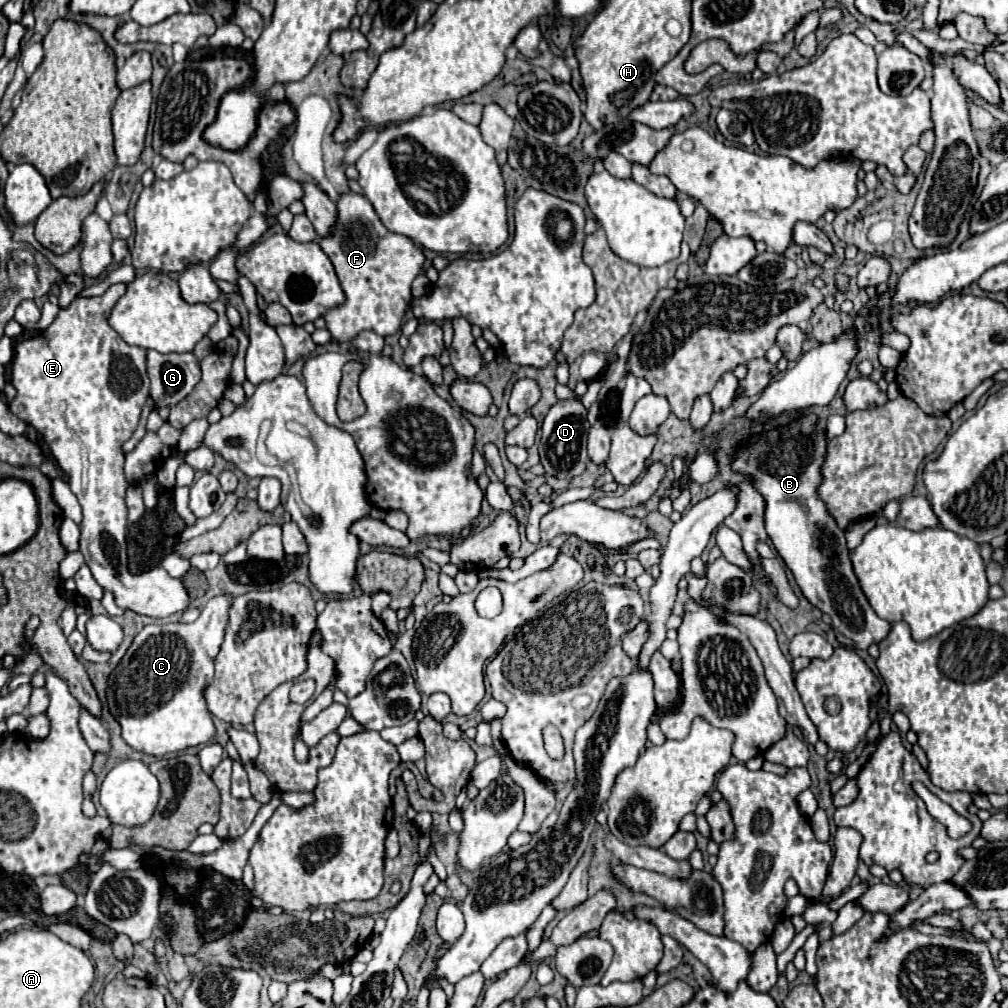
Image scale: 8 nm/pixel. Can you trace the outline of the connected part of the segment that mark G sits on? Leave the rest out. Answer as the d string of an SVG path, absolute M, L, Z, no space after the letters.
M148 351L148 377L150 377L150 397L154 399L156 407L174 407L180 403L200 381L200 361L194 353L158 353Z

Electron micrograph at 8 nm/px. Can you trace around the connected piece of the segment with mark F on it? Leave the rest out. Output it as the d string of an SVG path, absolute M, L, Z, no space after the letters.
M350 191L350 193L344 193L336 201L336 205L338 205L338 223L336 223L330 237L320 239L320 245L322 245L324 253L330 257L330 261L334 263L334 269L338 273L338 279L340 279L340 285L344 289L346 301L344 301L342 307L330 309L326 315L322 315L324 321L326 321L326 329L340 343L342 341L352 341L356 337L356 333L360 333L364 329L376 331L382 337L394 335L400 329L402 317L404 317L404 313L406 313L406 309L412 301L410 285L412 285L414 277L424 273L424 269L422 269L424 255L408 237L398 235L398 233L390 233L382 225L382 221L378 219L374 207L370 205L370 201L366 197Z

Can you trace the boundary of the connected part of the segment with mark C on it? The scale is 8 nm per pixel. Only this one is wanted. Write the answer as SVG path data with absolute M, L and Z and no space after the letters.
M232 595L212 597L194 623L146 625L108 677L108 709L120 723L122 739L136 751L164 757L192 745L210 743L214 723L206 709L204 687L214 677L214 657L220 651Z

